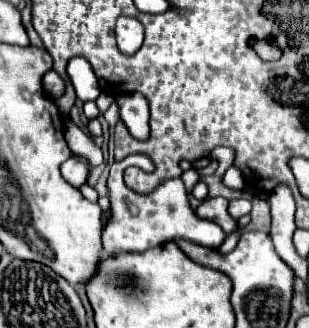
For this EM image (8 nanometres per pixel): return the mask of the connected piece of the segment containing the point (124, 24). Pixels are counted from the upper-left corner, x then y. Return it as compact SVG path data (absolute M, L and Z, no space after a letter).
M120 17L116 21L116 39L118 39L118 49L122 53L136 53L142 45L142 39L144 39L144 27L138 19L134 17Z

